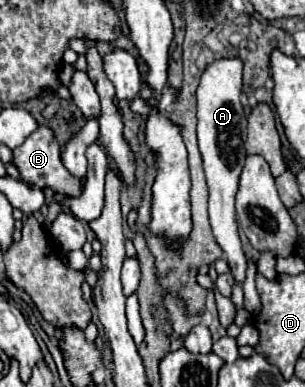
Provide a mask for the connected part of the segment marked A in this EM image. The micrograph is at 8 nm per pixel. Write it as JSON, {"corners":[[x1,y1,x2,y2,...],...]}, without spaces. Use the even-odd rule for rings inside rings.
{"corners":[[240,58,216,60,206,68,198,86,198,146,204,158,204,172,210,188,210,224,214,236,224,250,224,258,230,264,230,272,238,284,246,278,246,256,238,236,238,220,234,210,234,196,238,192,240,172,246,160,246,110,240,104,242,92,242,62]]}

